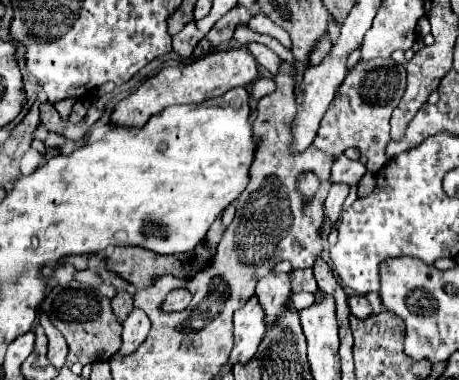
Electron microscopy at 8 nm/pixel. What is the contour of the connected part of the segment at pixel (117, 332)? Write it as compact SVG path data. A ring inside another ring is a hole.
M56 285L46 295L42 309L48 313L52 325L64 335L68 343L68 357L66 361L72 363L98 363L108 361L118 353L118 347L122 345L122 323L116 319L110 307L110 299L98 293L96 289L82 289L82 287L62 287Z

